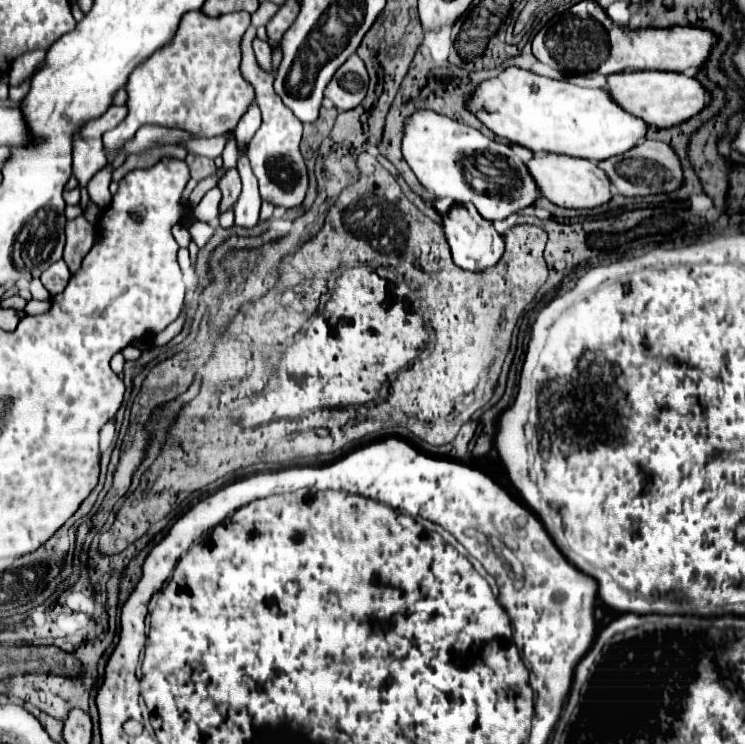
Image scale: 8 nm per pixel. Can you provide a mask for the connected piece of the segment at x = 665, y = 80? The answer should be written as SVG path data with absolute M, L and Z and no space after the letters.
M619 72L607 76L607 92L615 104L641 118L647 126L671 128L695 116L709 102L709 92L695 80L677 72Z

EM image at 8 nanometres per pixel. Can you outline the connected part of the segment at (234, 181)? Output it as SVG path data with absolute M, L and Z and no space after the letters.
M229 168L229 170L221 176L221 180L219 180L217 186L219 186L219 190L223 192L219 210L225 212L225 210L229 210L229 208L237 202L239 194L241 194L241 178L239 178L239 174L237 174L237 168Z

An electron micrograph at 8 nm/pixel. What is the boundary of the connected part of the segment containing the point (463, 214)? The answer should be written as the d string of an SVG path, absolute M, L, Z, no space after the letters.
M471 202L469 204L455 204L443 216L443 232L445 232L445 238L451 246L451 254L453 254L455 264L461 266L463 270L471 270L471 272L487 270L499 262L501 252L505 250L503 236L493 228L493 224L489 220L485 220L475 210L475 206Z

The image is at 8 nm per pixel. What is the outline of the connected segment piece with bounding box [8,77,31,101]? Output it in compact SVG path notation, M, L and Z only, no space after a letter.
M31 77L19 86L9 87L8 99L12 101L20 101L29 91Z

